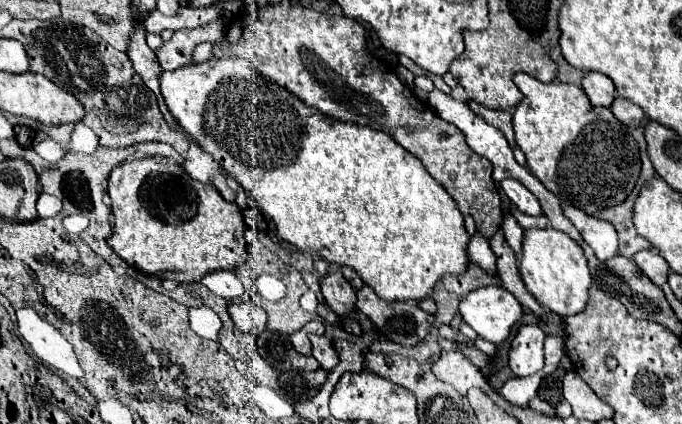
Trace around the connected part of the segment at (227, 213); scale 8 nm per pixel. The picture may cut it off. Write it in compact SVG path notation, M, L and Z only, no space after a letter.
M147 156L147 158L141 158L141 160L121 162L111 170L107 194L113 200L111 210L115 214L115 226L113 226L113 236L109 238L109 246L125 262L129 262L135 268L141 268L141 272L145 272L145 274L161 274L161 272L175 272L177 270L177 272L187 272L187 276L191 276L191 280L201 280L205 274L209 274L213 270L235 270L239 264L243 264L247 260L245 220L243 220L243 214L241 214L241 208L235 202L225 200L215 186L199 184L197 180L191 178L189 186L197 192L197 214L191 220L185 220L185 222L179 222L179 224L167 224L167 222L163 224L161 220L153 218L149 209L142 203L140 199L142 195L139 194L143 194L141 192L143 180L149 174L159 174L159 172L167 174L169 166L179 166L179 164L171 164L161 156Z

